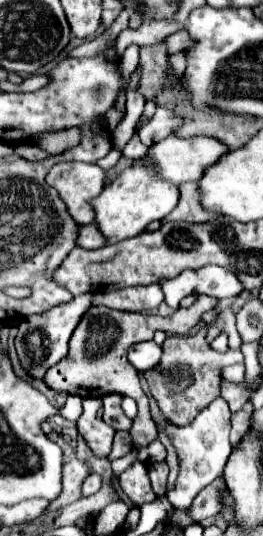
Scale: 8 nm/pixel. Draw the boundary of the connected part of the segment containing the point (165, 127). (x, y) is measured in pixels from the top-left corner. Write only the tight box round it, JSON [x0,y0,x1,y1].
[138,107,182,147]

